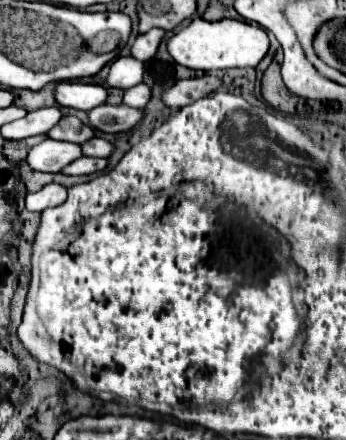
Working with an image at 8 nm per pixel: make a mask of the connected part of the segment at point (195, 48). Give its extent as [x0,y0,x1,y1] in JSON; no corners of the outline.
[168,18,268,70]

